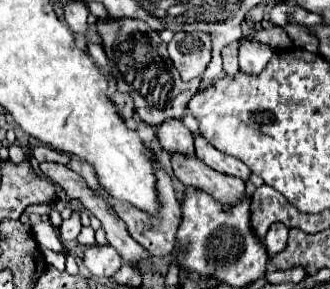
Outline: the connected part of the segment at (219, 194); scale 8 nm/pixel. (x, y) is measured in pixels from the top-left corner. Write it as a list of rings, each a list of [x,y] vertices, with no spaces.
[[[171,153],[171,167],[175,177],[183,185],[193,185],[209,195],[213,195],[217,201],[221,201],[225,207],[235,205],[233,201],[239,201],[245,193],[245,183],[239,177],[215,173],[215,169],[203,165],[197,155],[183,155],[183,153]]]

